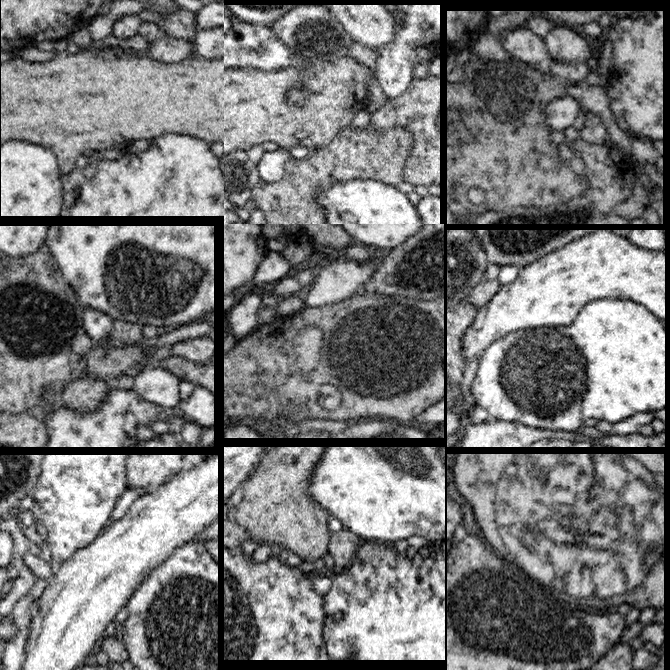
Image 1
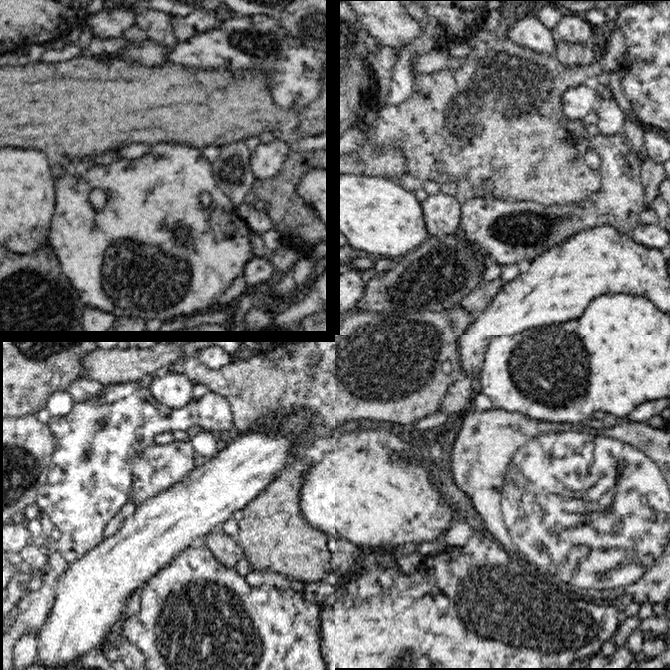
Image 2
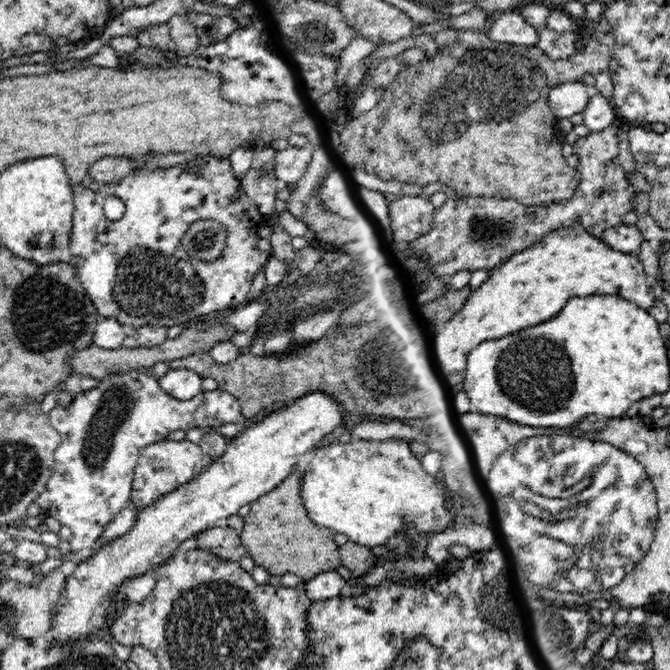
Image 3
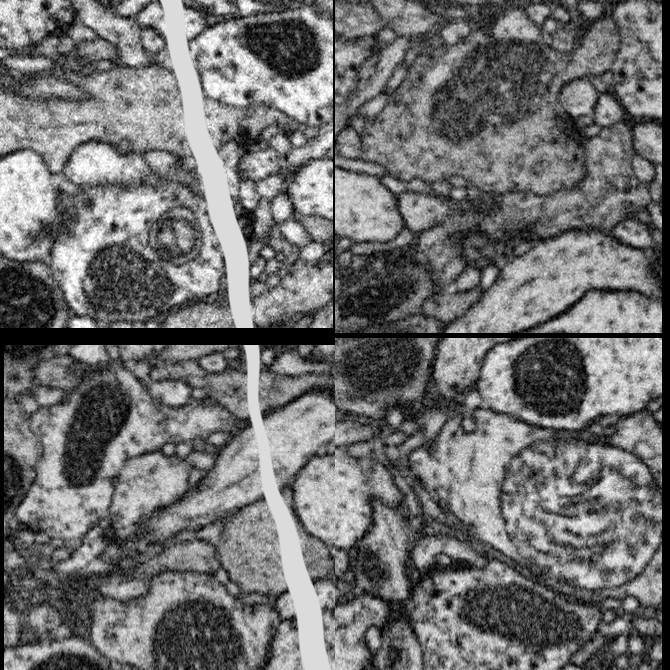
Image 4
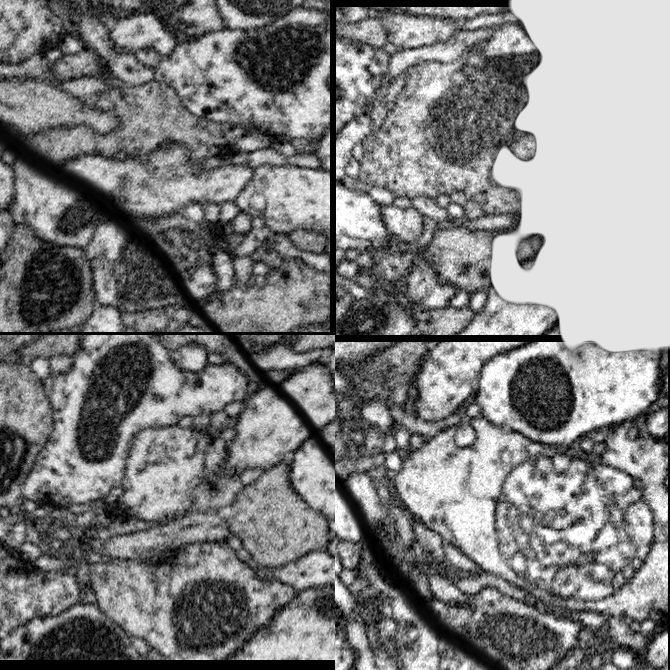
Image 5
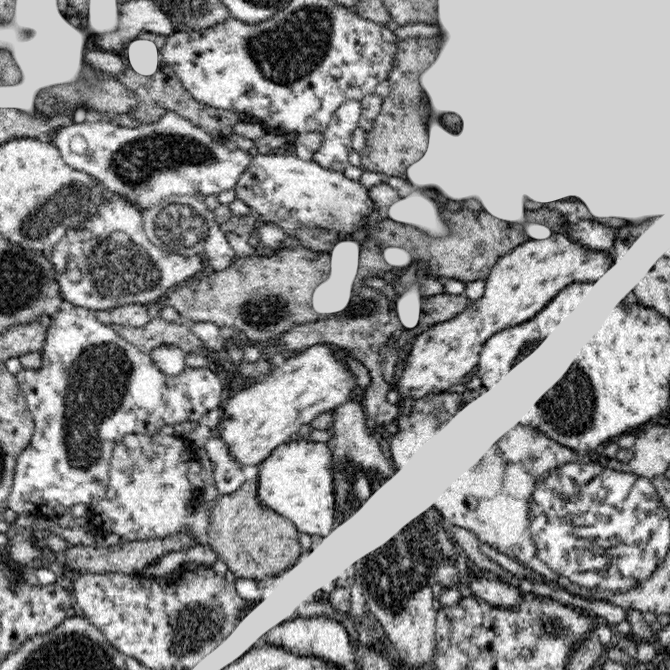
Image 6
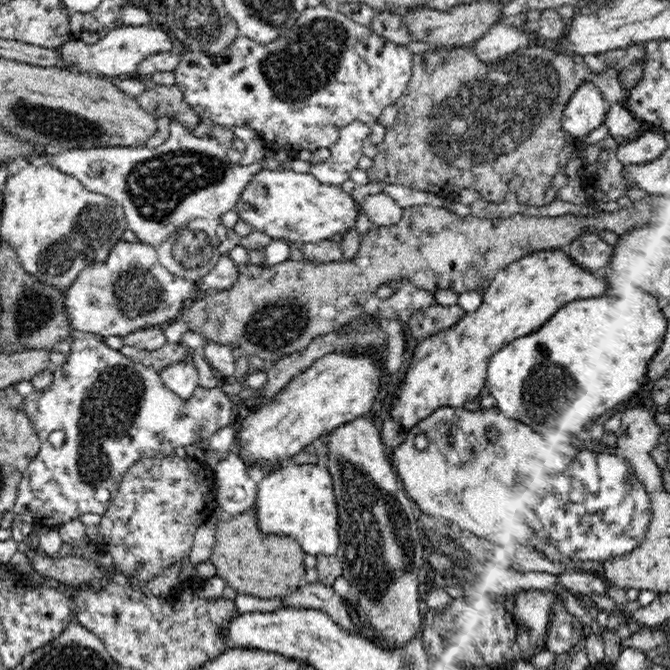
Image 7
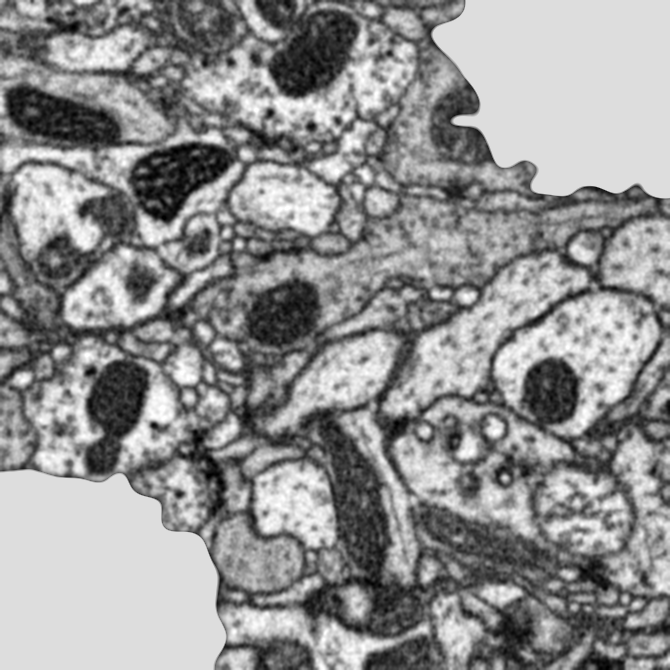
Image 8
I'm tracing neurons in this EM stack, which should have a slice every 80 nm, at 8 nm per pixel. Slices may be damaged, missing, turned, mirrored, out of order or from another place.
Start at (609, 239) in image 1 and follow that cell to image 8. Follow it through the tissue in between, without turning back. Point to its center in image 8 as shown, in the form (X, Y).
(454, 358)

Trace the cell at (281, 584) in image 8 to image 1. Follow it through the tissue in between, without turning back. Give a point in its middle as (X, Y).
(276, 511)

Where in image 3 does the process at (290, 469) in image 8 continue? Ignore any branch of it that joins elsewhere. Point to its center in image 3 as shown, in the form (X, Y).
(368, 490)

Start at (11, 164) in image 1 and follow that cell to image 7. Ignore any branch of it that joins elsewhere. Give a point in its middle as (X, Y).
(43, 208)

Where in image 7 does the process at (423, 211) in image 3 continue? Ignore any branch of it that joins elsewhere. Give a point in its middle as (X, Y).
(381, 210)

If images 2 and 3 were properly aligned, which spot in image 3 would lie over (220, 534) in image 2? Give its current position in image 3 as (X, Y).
(228, 528)

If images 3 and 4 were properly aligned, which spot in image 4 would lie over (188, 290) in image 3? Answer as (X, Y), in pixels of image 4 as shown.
(161, 284)

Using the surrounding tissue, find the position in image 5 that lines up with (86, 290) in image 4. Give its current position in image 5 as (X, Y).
(117, 274)

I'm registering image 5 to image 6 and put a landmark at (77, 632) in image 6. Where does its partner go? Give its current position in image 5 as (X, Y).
(87, 616)

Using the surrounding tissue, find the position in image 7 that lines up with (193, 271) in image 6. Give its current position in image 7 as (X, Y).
(205, 293)

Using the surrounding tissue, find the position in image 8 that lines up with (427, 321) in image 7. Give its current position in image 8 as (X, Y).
(430, 314)

